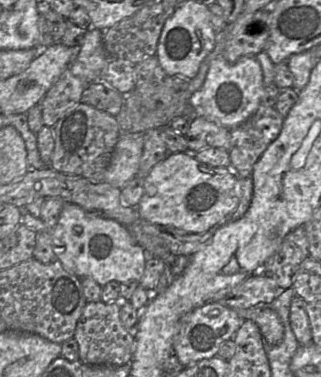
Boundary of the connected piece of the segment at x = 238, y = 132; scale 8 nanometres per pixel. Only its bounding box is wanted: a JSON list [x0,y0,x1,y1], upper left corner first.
[230,104,283,177]

